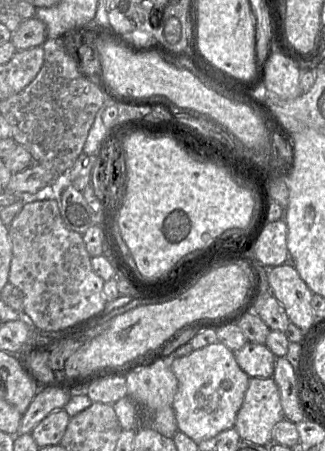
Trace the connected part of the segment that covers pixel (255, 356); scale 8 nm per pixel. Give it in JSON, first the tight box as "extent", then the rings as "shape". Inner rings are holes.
{"extent":[233,341,276,377],"shape":[[[247,341],[239,350],[233,352],[238,365],[249,377],[273,376],[276,356],[265,344]]]}

